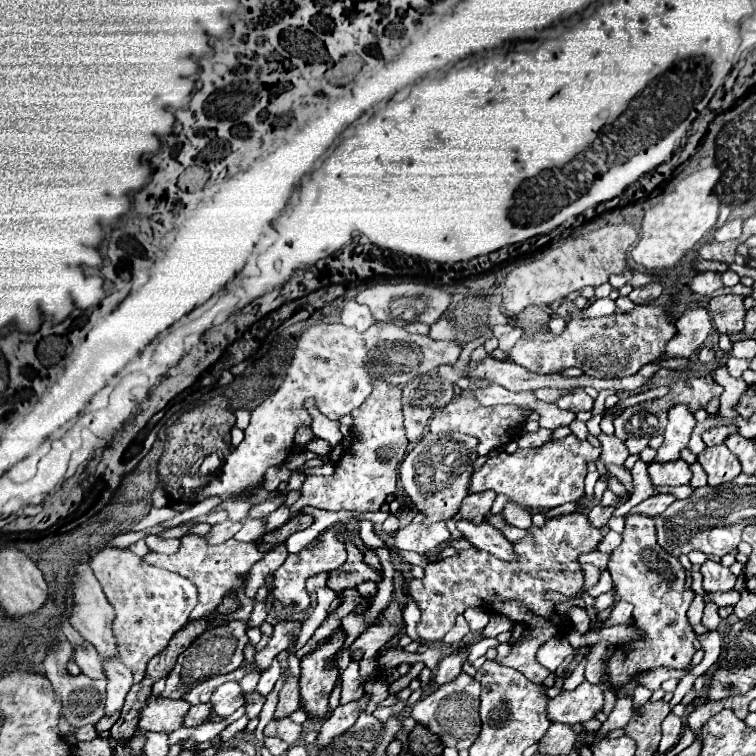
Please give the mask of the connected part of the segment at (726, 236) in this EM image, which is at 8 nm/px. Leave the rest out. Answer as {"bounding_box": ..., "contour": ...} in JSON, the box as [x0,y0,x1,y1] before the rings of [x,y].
{"bounding_box":[714,218,742,242],"contour":[[[736,218],[736,220],[728,220],[722,228],[718,228],[714,232],[714,240],[716,242],[734,240],[734,238],[740,238],[740,234],[742,234],[742,218]]]}

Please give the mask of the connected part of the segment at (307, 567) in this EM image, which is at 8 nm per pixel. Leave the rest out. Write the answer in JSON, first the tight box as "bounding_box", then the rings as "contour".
{"bounding_box":[272,528,346,612],"contour":[[[332,528],[324,534],[320,534],[320,544],[316,548],[310,548],[310,550],[302,550],[298,554],[288,554],[286,562],[274,572],[274,588],[272,588],[272,594],[276,600],[284,602],[284,606],[290,606],[298,612],[306,610],[308,604],[310,604],[310,598],[308,598],[308,592],[306,592],[306,580],[314,574],[320,574],[320,572],[332,572],[336,568],[340,568],[344,562],[346,562],[346,548],[342,542],[338,542],[334,538],[338,528]]]}

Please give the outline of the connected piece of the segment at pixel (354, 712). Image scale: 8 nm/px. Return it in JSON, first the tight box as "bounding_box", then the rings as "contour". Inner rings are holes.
{"bounding_box":[318,694,370,750],"contour":[[[364,694],[360,700],[354,700],[354,702],[348,702],[348,704],[340,704],[332,712],[332,716],[324,722],[322,730],[318,732],[318,746],[320,746],[320,750],[326,748],[332,742],[334,736],[340,736],[344,730],[348,730],[356,722],[358,714],[366,710],[368,700],[370,700],[370,696]]]}

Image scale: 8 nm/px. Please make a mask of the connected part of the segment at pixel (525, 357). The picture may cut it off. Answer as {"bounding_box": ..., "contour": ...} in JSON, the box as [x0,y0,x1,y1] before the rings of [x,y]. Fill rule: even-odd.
{"bounding_box":[508,304,676,378],"contour":[[[640,304],[636,306],[632,312],[628,314],[610,314],[604,318],[570,318],[566,322],[566,328],[560,336],[554,336],[550,330],[546,332],[536,332],[532,336],[522,336],[514,348],[508,352],[508,360],[516,362],[536,374],[558,374],[564,368],[570,366],[578,366],[584,372],[588,372],[594,378],[616,378],[616,374],[624,374],[624,372],[638,372],[644,364],[650,364],[654,360],[658,360],[664,354],[664,346],[668,344],[668,340],[676,334],[676,328],[672,322],[668,322],[670,314],[662,308],[662,306],[650,306],[650,304]],[[616,358],[632,358],[632,364],[620,364],[616,362]]]}

